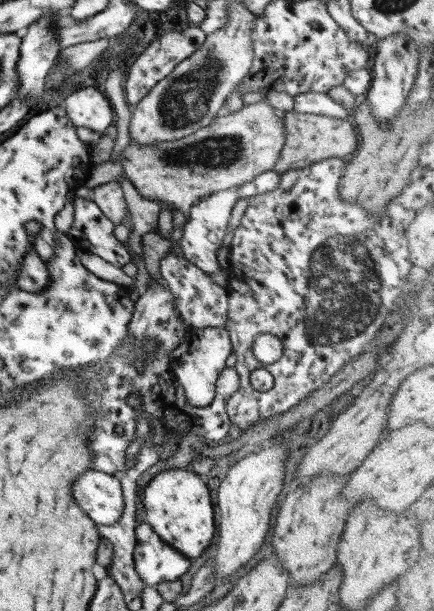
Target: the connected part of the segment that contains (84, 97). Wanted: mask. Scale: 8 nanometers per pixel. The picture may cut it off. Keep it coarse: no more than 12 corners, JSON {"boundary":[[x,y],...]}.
{"boundary":[[94,85],[61,107],[74,128],[110,129],[113,108]]}

